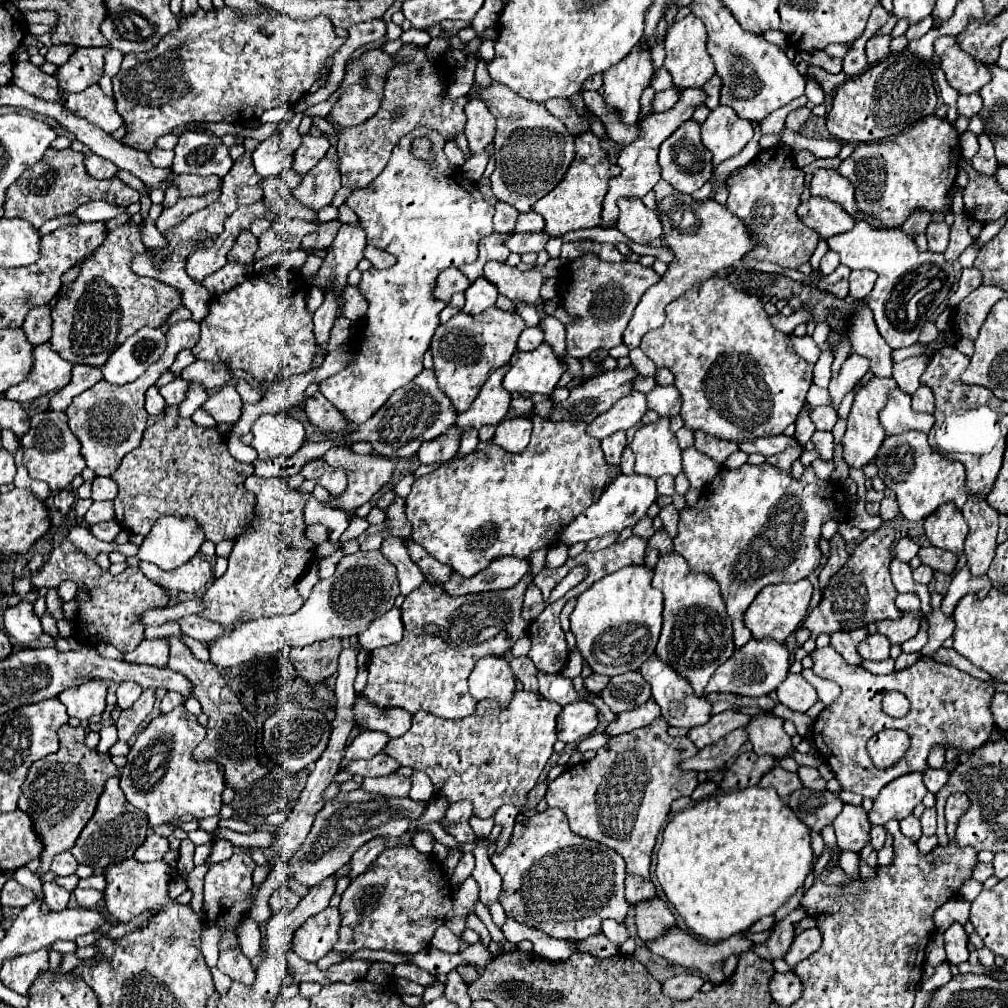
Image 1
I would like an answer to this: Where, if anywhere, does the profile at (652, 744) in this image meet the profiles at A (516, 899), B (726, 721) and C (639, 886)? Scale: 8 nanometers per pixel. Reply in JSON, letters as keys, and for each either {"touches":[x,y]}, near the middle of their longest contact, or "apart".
{"A":{"touches":[589,837]},"B":{"touches":[692,742]},"C":{"touches":[638,876]}}

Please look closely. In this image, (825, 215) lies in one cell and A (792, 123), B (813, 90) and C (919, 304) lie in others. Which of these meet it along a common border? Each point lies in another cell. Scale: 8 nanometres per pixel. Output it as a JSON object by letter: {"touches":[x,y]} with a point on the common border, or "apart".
{"A":"apart","B":"apart","C":{"touches":[843,232]}}

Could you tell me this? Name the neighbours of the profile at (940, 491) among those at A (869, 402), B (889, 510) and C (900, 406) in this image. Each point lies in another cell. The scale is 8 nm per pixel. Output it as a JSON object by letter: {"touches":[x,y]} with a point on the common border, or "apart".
{"A":{"touches":[879,448]},"B":{"touches":[897,503]},"C":{"touches":[907,432]}}

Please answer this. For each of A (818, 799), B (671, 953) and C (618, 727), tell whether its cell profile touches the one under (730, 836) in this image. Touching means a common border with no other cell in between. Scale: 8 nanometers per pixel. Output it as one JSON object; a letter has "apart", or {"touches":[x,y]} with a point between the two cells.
{"A":{"touches":[797,816]},"B":{"touches":[716,942]},"C":"apart"}

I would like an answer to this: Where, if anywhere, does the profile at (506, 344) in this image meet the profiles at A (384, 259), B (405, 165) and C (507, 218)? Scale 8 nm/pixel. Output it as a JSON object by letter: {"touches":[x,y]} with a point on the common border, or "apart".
{"A":"apart","B":{"touches":[433,336]},"C":"apart"}

